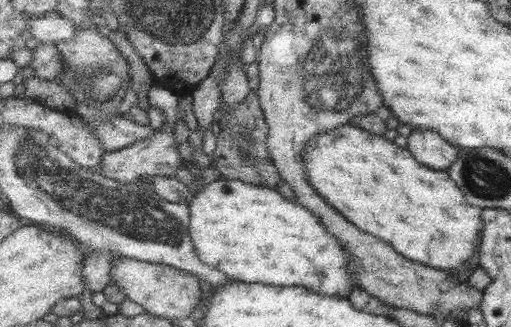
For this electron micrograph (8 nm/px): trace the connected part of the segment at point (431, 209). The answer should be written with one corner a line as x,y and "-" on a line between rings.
351,124
311,139
305,147
304,162
313,188
331,206
358,229
388,242
400,255
435,269
453,271
459,278
465,278
478,265
484,210
468,203
464,191
447,170
431,169
417,161
407,147

